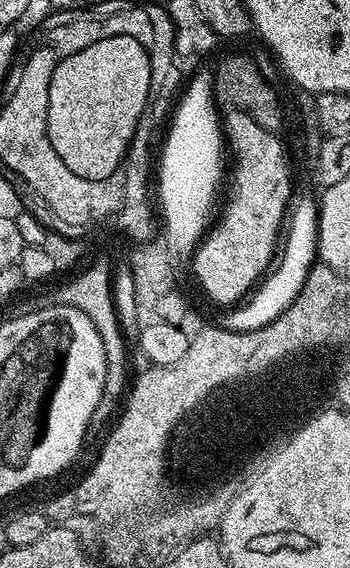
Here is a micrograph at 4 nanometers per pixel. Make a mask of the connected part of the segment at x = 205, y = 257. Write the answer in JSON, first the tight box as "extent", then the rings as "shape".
{"extent":[191,109,291,304],"shape":[[[226,109],[224,113],[223,138],[228,153],[229,150],[233,153],[229,199],[225,207],[219,210],[221,226],[214,225],[201,239],[191,263],[202,288],[215,301],[237,304],[258,285],[263,274],[261,266],[274,261],[273,249],[276,251],[279,246],[277,233],[282,233],[291,206],[289,162],[274,131],[259,128],[259,124],[255,124],[247,112]]]}

